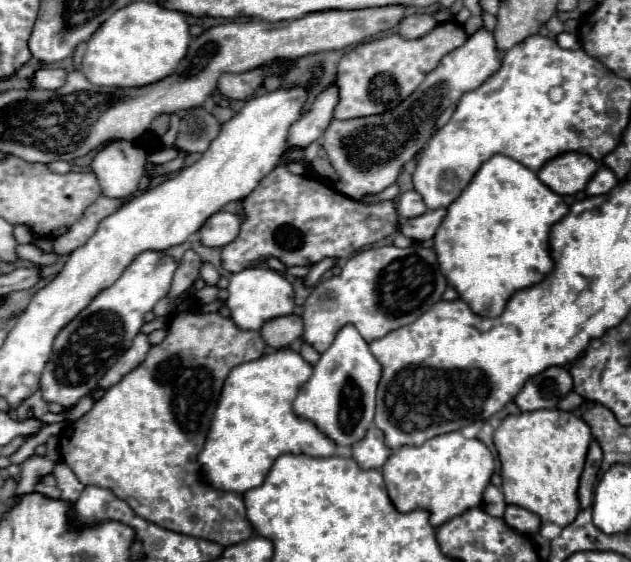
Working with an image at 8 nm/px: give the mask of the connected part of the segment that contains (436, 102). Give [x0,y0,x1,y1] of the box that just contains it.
[322,28,500,200]

